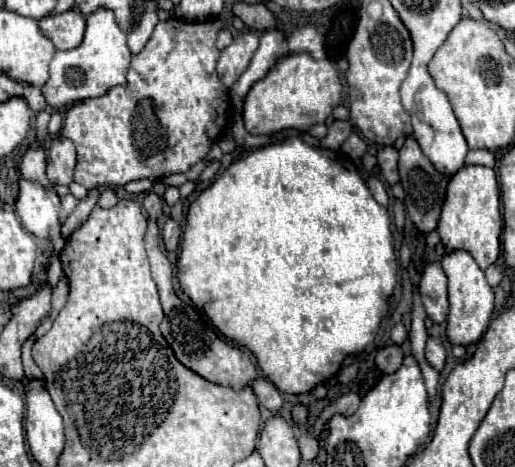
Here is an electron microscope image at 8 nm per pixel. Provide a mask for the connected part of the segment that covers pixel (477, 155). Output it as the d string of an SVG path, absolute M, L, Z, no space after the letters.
M478 148L478 150L470 150L466 156L466 164L480 164L480 166L490 166L494 168L494 152L486 150L486 148Z

